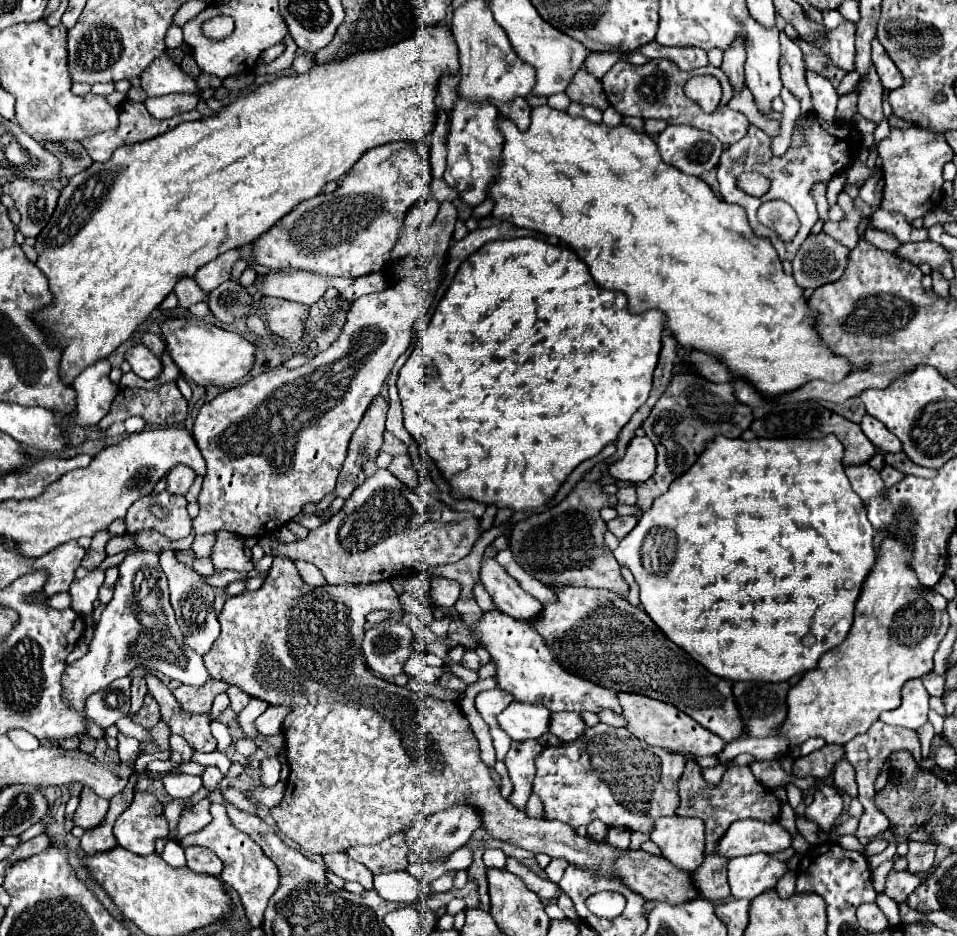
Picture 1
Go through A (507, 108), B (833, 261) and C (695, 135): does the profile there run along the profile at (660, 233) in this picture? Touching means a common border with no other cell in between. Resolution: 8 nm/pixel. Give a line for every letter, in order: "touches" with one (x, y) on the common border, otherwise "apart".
A: touches (515, 123)
B: touches (796, 282)
C: touches (670, 164)

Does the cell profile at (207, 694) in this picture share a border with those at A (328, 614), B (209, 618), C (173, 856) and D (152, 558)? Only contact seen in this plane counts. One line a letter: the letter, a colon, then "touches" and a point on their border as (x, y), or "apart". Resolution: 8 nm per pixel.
A: touches (221, 679)
B: apart
C: apart
D: touches (196, 685)

